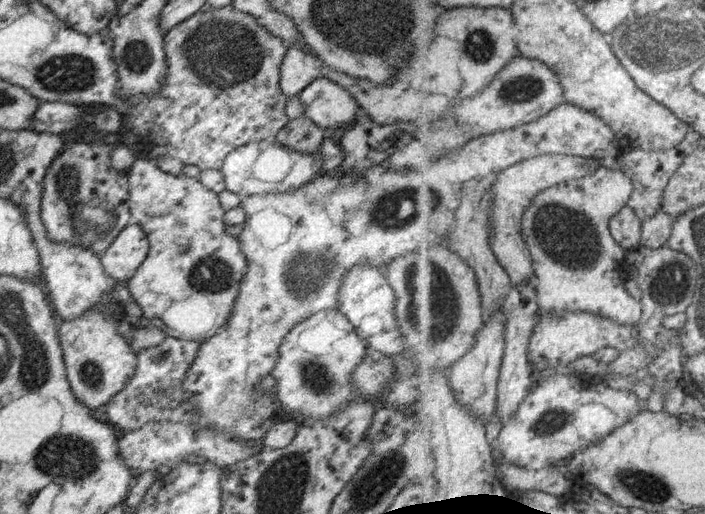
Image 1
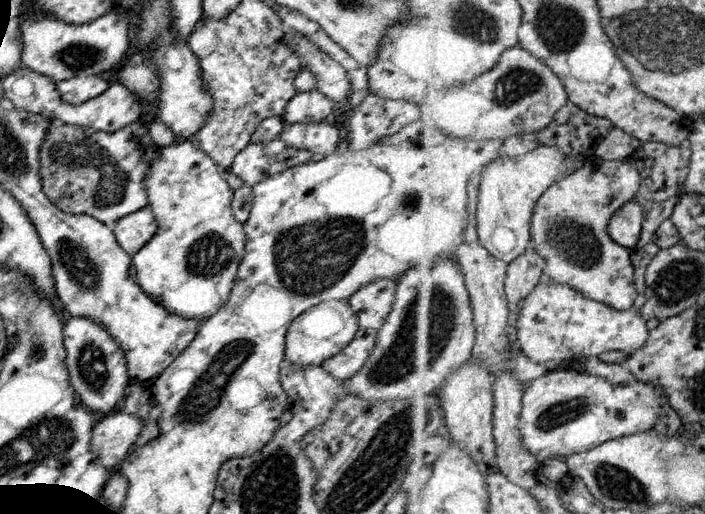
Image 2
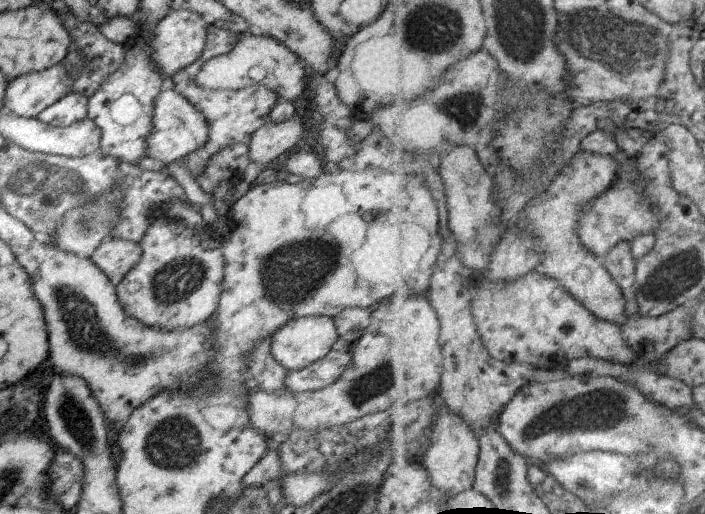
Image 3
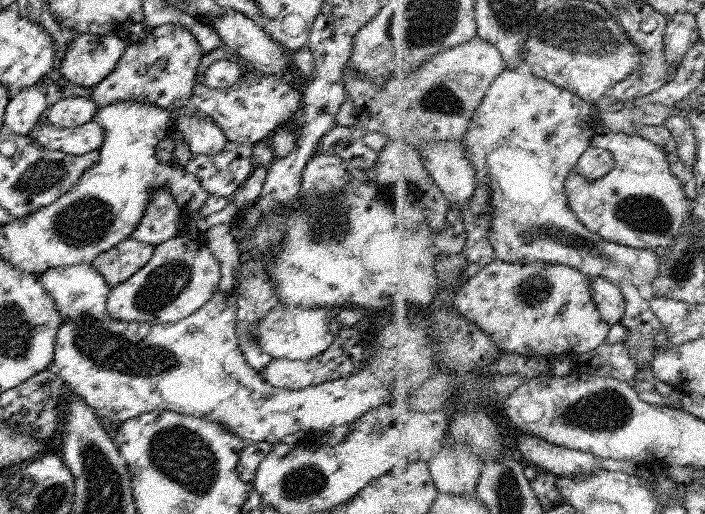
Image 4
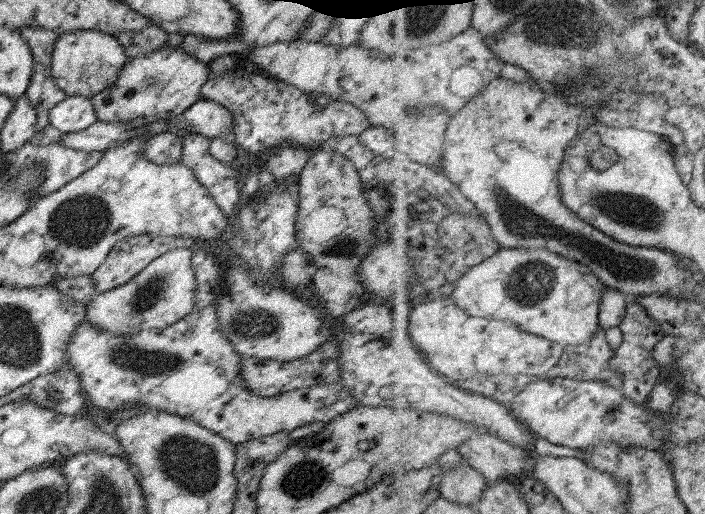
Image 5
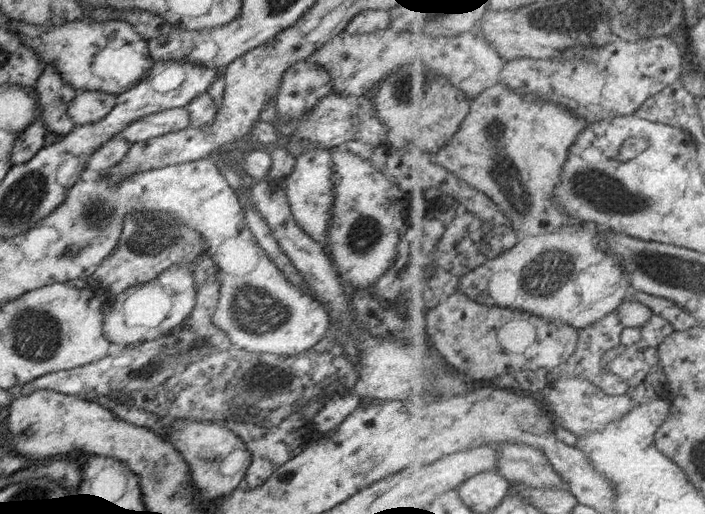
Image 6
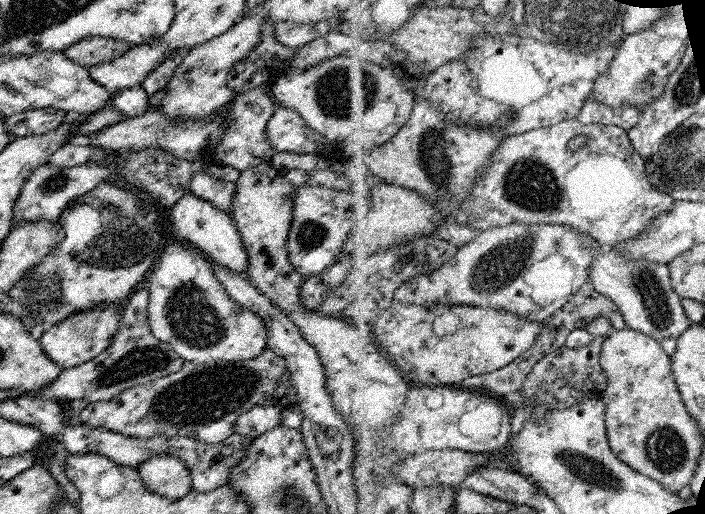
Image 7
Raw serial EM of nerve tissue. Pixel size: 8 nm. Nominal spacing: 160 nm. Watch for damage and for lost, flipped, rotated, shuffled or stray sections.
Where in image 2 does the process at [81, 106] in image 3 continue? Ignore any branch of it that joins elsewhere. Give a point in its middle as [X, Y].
[76, 91]

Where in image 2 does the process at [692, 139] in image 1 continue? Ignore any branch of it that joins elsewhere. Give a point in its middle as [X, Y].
[660, 166]

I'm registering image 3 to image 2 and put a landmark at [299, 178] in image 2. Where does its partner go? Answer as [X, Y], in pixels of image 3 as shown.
[271, 201]

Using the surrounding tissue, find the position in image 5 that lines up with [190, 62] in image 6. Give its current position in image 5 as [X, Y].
[172, 68]

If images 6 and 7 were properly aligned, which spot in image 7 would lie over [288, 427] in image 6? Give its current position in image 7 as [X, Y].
[237, 439]

